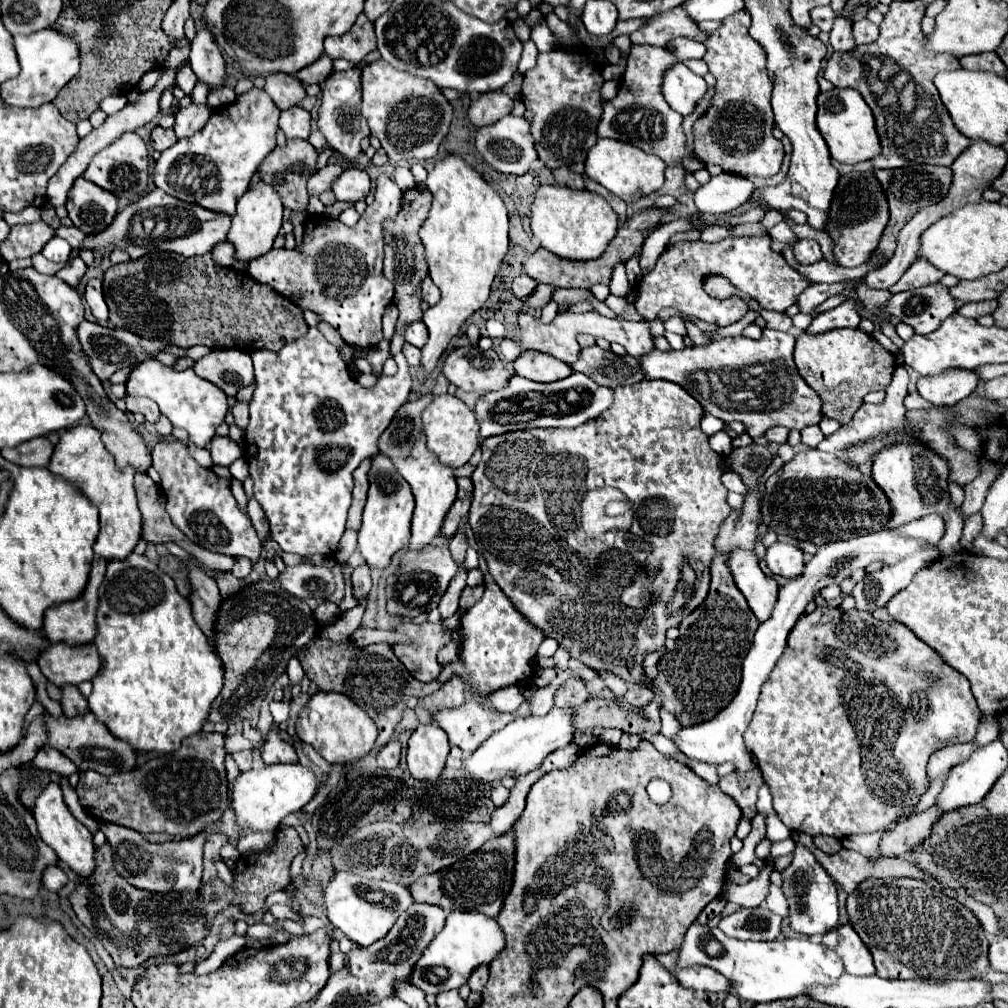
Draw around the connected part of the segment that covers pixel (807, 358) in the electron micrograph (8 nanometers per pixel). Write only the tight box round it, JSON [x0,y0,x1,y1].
[795,328,895,424]

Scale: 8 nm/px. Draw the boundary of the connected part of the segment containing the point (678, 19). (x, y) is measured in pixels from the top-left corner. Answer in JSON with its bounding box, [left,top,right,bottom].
[629,6,707,46]

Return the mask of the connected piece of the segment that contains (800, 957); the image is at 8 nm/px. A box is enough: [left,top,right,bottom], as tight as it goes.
[679,924,845,1002]

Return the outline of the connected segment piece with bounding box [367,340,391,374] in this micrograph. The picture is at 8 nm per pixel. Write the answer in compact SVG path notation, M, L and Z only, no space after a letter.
M381 340L377 346L373 346L367 354L367 360L371 362L375 374L381 374L381 368L383 368L383 362L389 358L389 340Z

